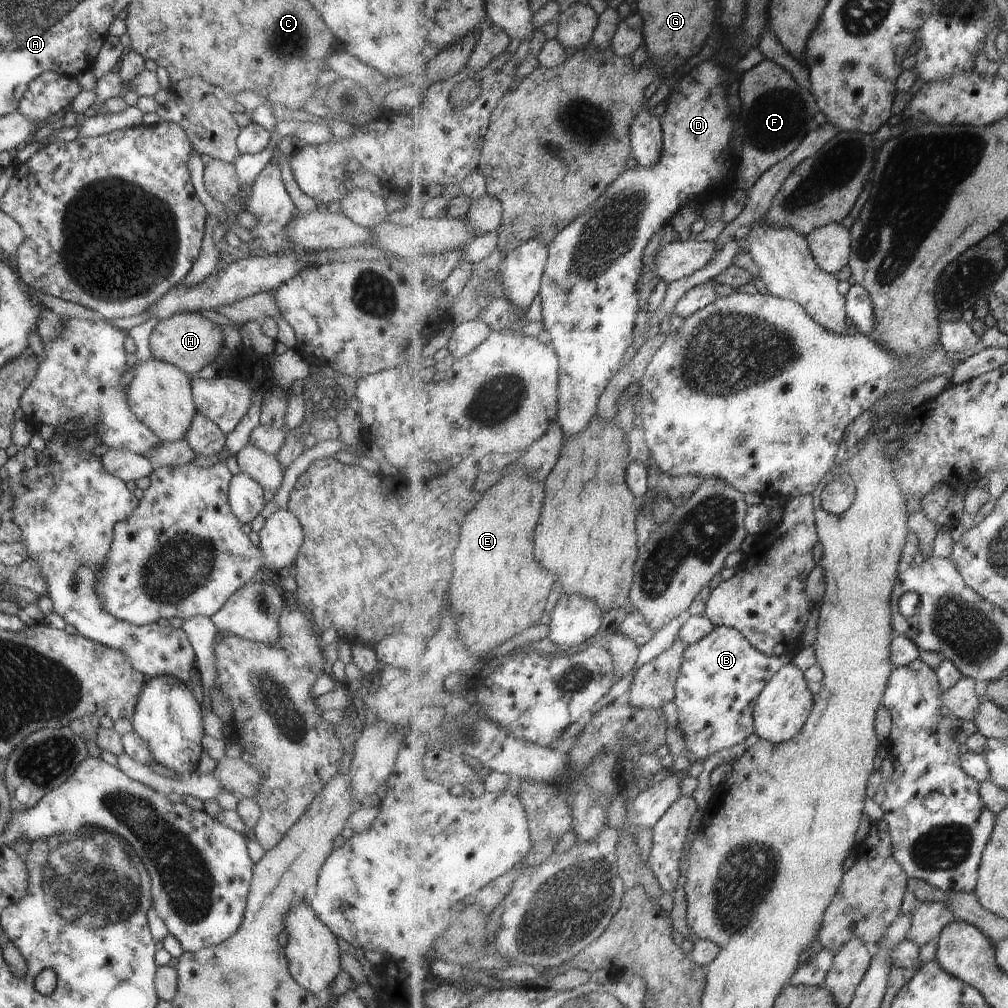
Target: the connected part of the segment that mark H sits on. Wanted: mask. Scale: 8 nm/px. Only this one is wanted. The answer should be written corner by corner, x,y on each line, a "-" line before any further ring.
197,312
177,313
169,318
156,322
149,335
148,345
153,358
171,363
188,375
195,375
203,366
215,360
219,349
225,345
225,340
223,339
223,333
221,333
221,326
217,325
216,322
210,321

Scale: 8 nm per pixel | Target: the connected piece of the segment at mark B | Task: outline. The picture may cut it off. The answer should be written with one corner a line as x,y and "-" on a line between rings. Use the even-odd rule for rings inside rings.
716,626
705,638
686,645
684,661
676,684
674,703
678,707
677,728
685,741
686,755
703,760
719,750
737,746
756,732
754,711
767,683
792,660
787,656
770,657
756,649
736,628

